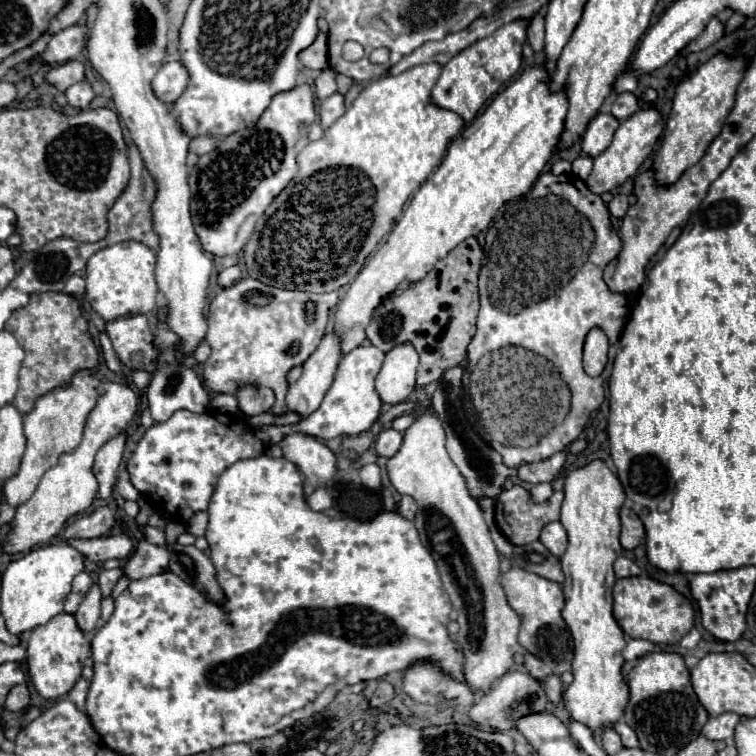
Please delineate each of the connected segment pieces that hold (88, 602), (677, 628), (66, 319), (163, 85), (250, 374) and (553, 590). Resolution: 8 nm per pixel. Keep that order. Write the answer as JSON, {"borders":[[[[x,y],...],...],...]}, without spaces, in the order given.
{"borders":[[[[94,584],[90,588],[90,592],[86,594],[86,598],[82,600],[80,608],[74,614],[78,626],[80,626],[80,630],[84,634],[92,634],[92,630],[98,626],[98,620],[100,620],[100,600],[102,600],[100,588],[98,588],[98,584]]],[[[644,576],[616,580],[614,618],[628,638],[642,638],[654,644],[678,644],[694,626],[694,610],[688,598],[684,598],[672,586]]],[[[42,292],[32,296],[30,304],[16,310],[4,328],[14,334],[26,352],[20,370],[18,392],[12,400],[20,412],[30,412],[38,396],[68,382],[74,372],[82,368],[94,368],[98,364],[98,352],[88,334],[88,324],[82,318],[80,306],[64,292]]],[[[166,62],[152,82],[154,94],[166,104],[176,102],[178,96],[186,90],[186,86],[188,86],[188,70],[184,68],[182,62]]],[[[242,278],[222,288],[208,308],[206,340],[212,346],[212,354],[204,362],[204,384],[218,394],[234,394],[240,384],[266,386],[276,396],[272,414],[286,414],[286,374],[290,368],[304,364],[318,348],[326,332],[328,314],[336,304],[338,292],[290,292],[266,286],[254,278]]],[[[512,568],[506,574],[502,574],[502,588],[506,590],[506,598],[512,610],[522,620],[518,642],[524,646],[524,650],[542,660],[548,660],[548,656],[556,662],[572,660],[572,652],[574,652],[572,636],[560,616],[564,606],[562,588],[556,582],[550,582],[536,574],[528,574],[522,568]]]]}

